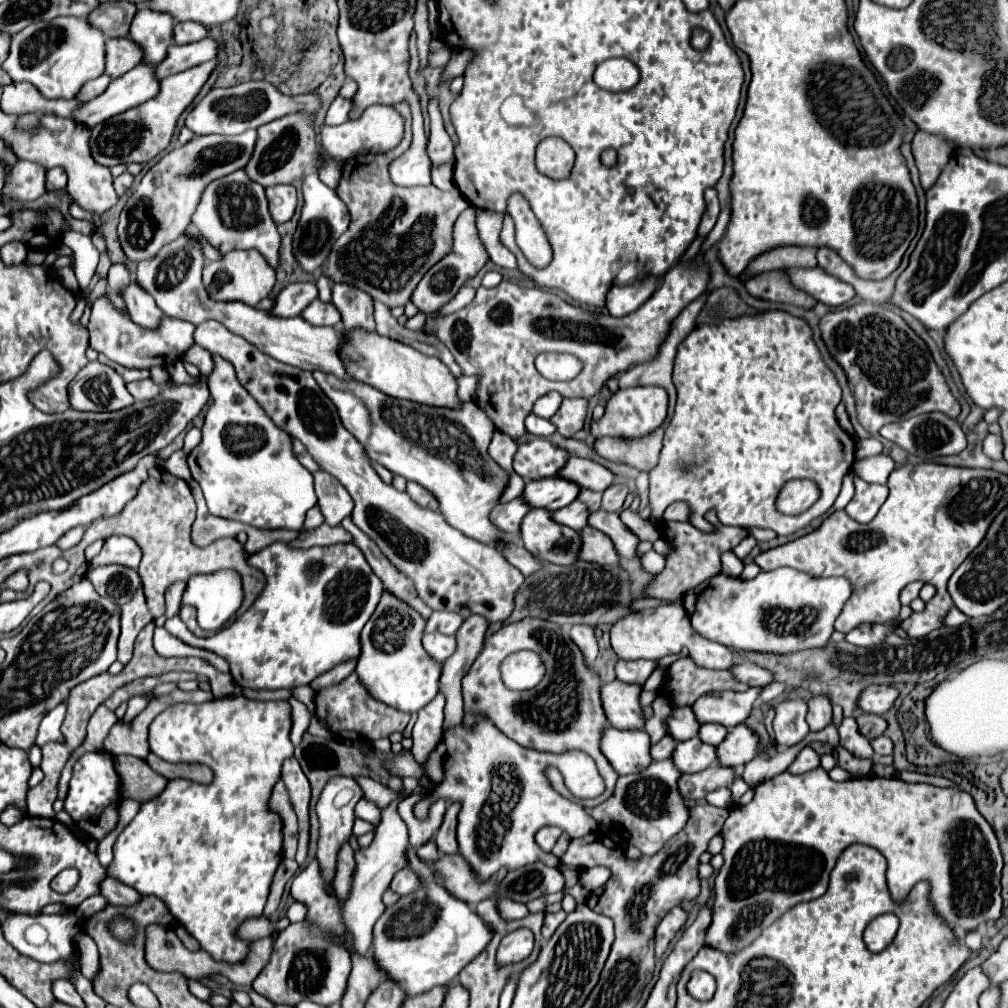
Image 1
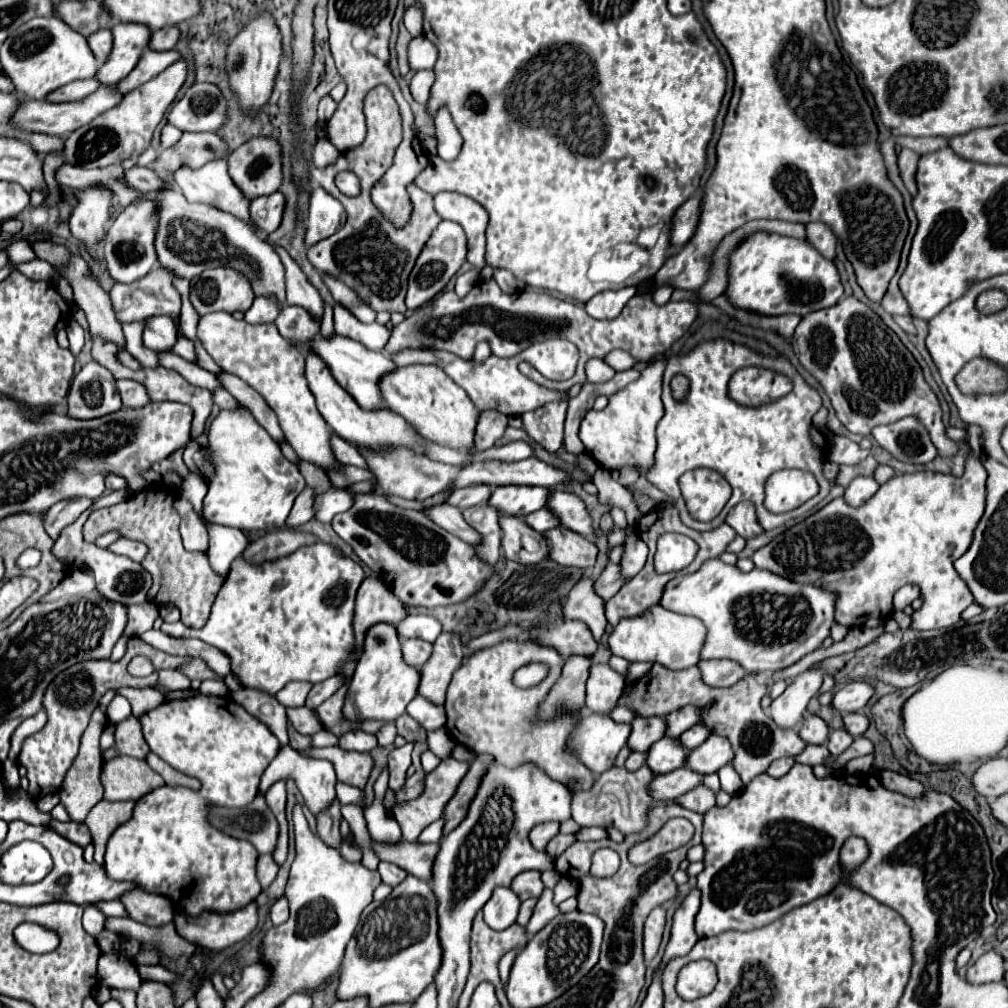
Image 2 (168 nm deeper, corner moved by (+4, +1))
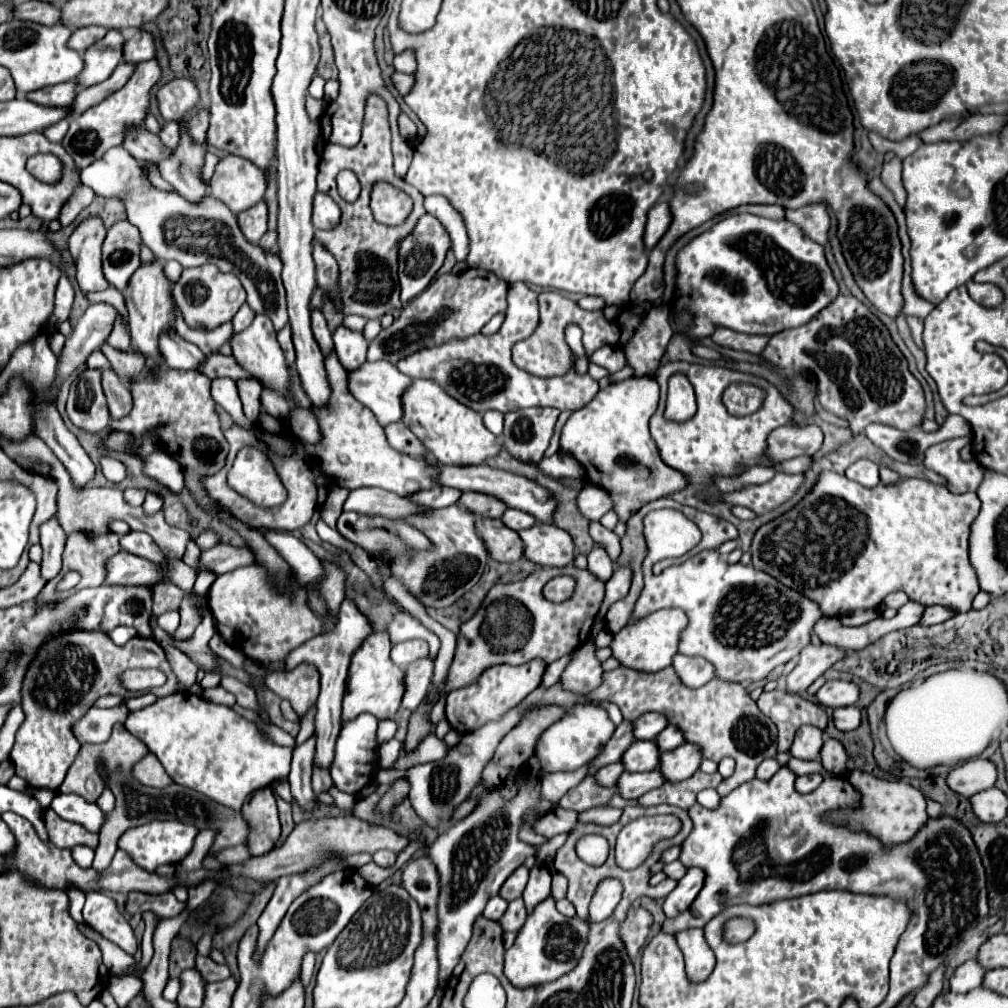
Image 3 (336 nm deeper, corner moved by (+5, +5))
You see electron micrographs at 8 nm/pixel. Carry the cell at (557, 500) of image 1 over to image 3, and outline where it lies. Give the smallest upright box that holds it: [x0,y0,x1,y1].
[458,493,506,519]

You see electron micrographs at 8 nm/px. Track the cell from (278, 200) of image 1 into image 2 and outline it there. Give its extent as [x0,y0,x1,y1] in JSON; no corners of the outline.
[251,191,285,235]

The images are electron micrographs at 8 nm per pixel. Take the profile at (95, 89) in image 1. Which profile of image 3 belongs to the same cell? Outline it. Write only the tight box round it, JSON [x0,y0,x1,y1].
[26,81,76,107]

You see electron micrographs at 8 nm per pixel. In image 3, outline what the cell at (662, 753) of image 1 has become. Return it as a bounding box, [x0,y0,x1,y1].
[594,761,624,787]

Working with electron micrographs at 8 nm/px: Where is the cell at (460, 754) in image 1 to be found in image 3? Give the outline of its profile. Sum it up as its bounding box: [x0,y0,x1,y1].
[428,775,556,987]

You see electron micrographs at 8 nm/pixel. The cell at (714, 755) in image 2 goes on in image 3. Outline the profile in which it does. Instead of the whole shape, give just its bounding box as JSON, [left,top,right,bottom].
[658,743,700,781]

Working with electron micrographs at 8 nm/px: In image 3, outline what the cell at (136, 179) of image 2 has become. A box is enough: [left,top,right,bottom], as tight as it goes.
[160,123,208,203]

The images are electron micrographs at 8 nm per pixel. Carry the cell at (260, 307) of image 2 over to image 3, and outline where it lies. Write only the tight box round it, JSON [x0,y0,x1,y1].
[232,305,254,333]

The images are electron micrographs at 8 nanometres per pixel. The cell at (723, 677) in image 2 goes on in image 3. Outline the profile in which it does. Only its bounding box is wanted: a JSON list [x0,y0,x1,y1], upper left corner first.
[672,655,714,687]

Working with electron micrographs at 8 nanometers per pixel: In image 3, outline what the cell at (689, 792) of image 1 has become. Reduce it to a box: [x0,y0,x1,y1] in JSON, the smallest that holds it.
[616,769,664,799]

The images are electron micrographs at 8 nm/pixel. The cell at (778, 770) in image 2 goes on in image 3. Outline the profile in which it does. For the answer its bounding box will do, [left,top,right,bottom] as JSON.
[756,759,780,781]

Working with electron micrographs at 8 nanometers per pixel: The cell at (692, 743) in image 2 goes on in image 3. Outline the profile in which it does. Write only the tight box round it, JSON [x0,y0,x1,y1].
[656,725,684,751]

